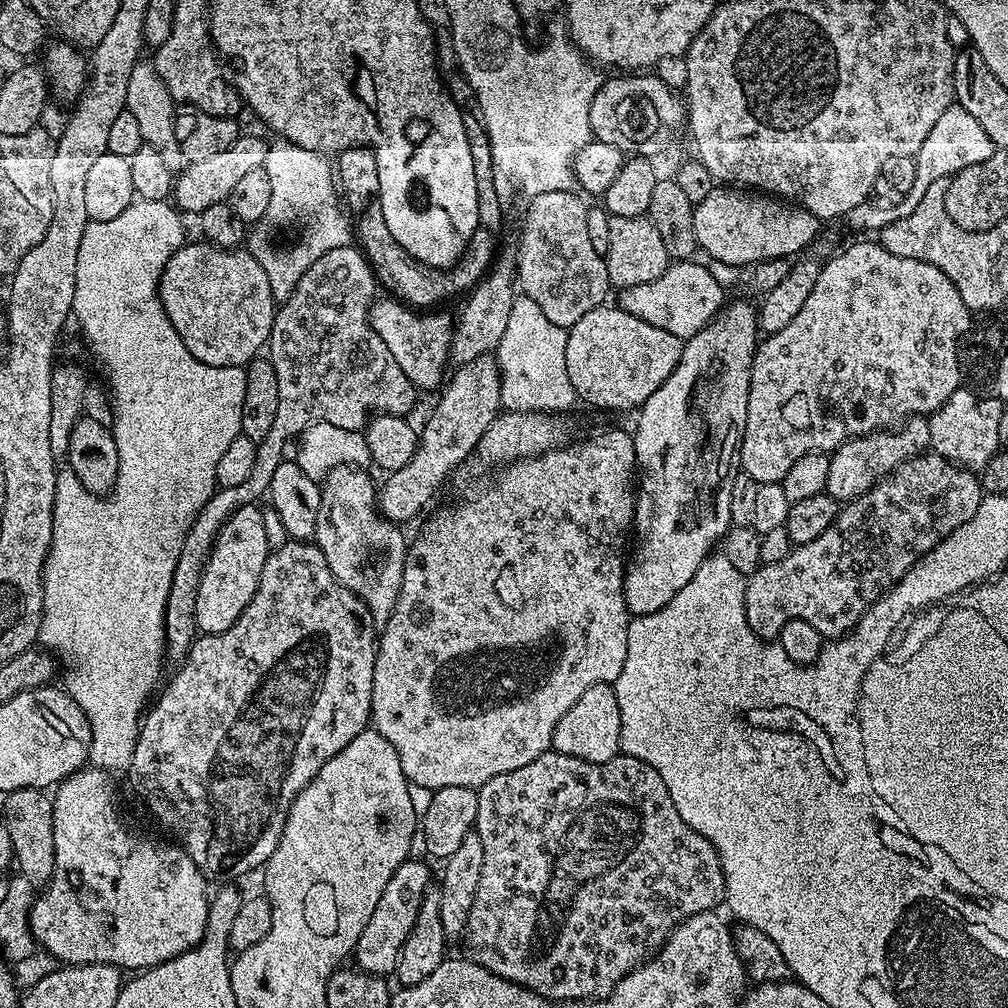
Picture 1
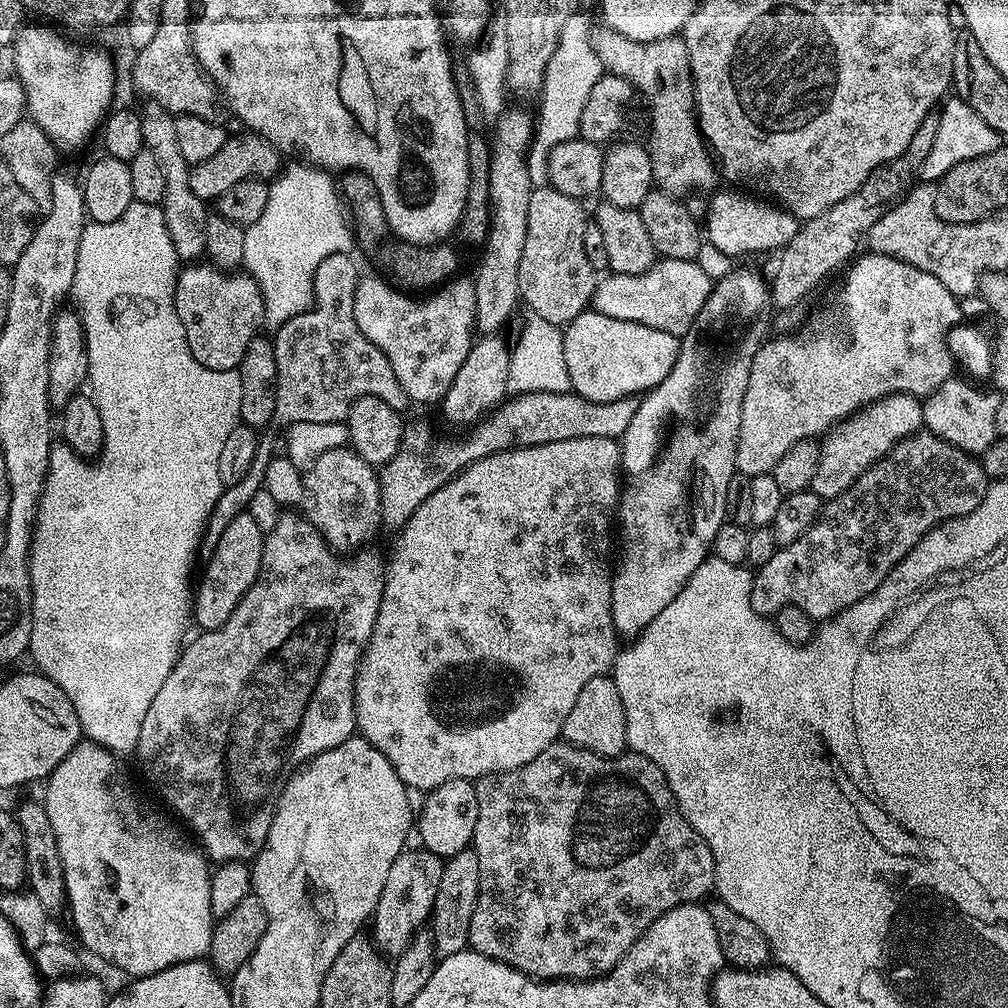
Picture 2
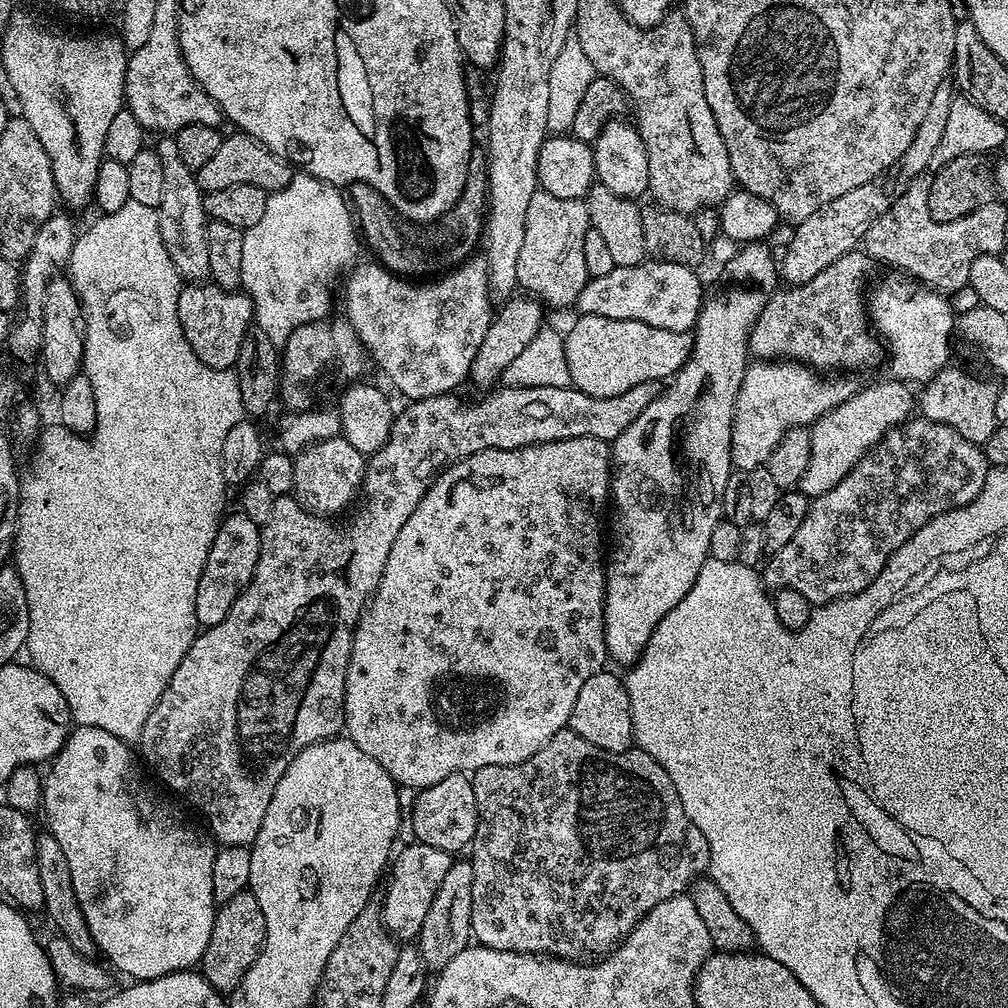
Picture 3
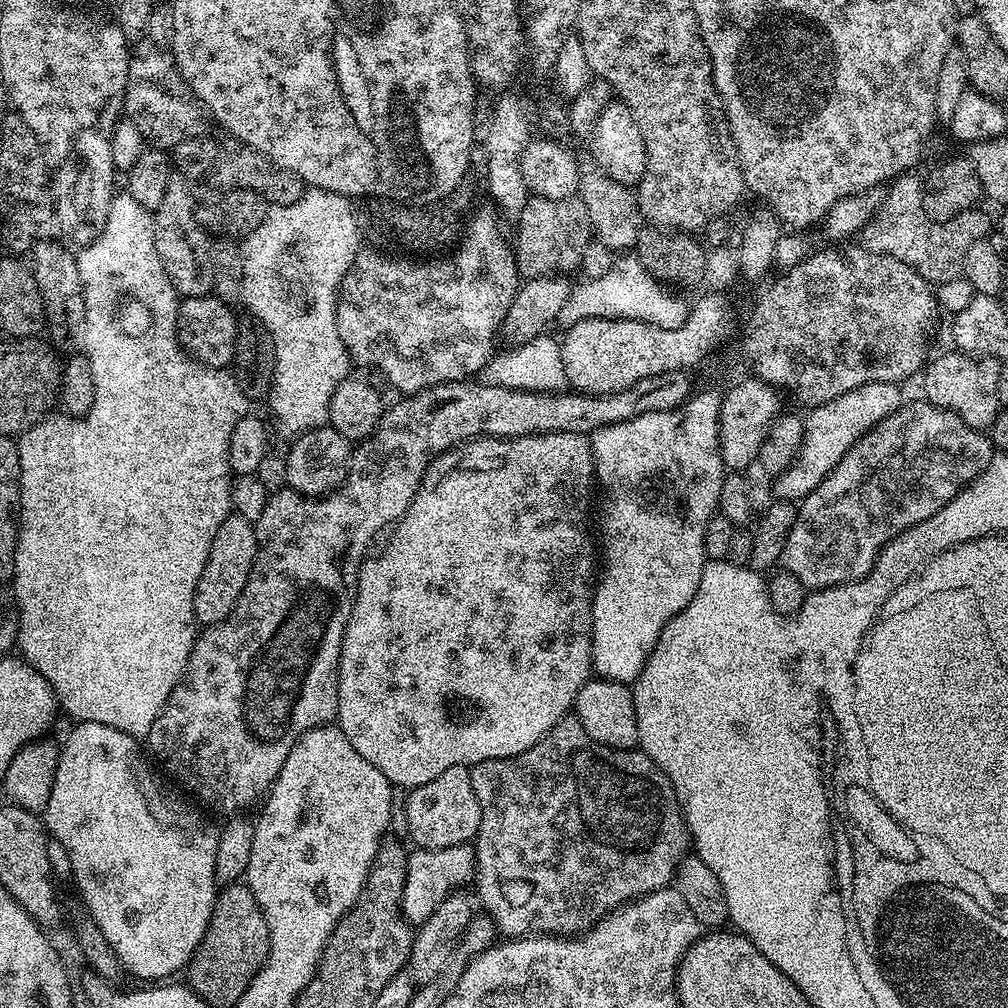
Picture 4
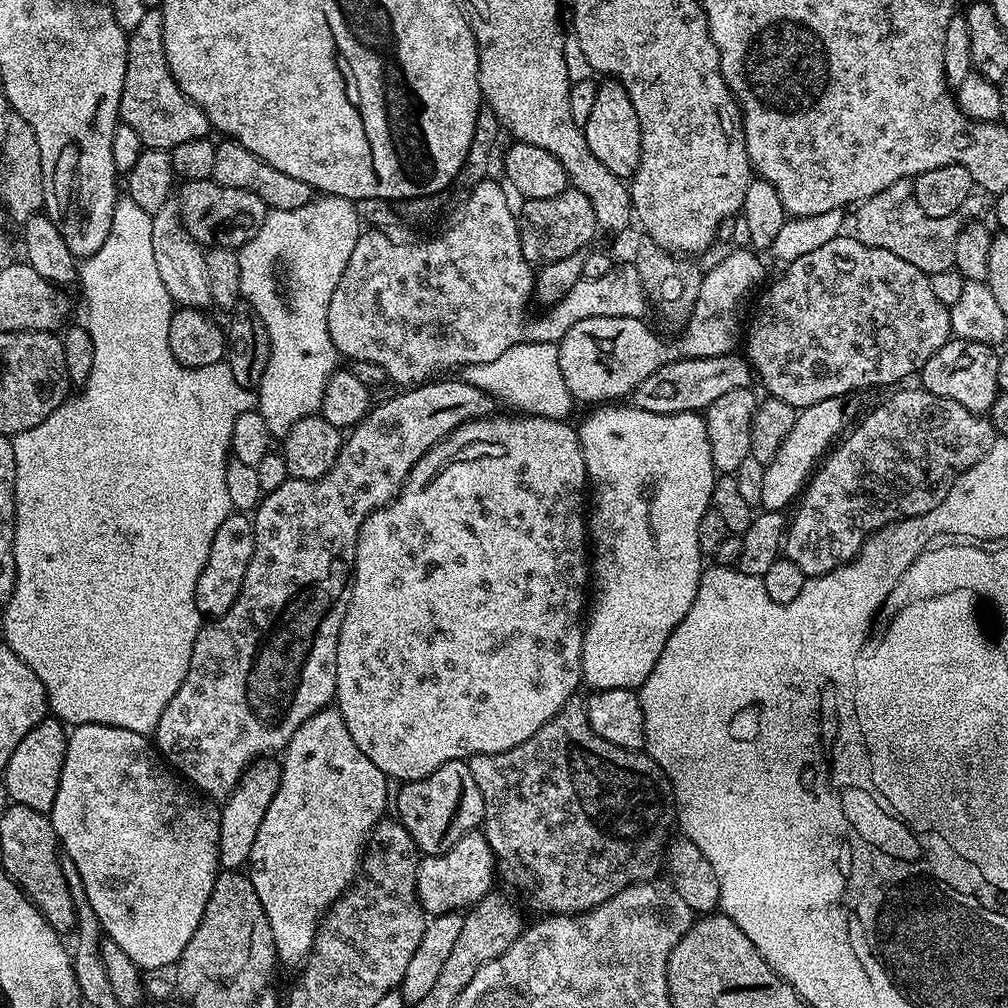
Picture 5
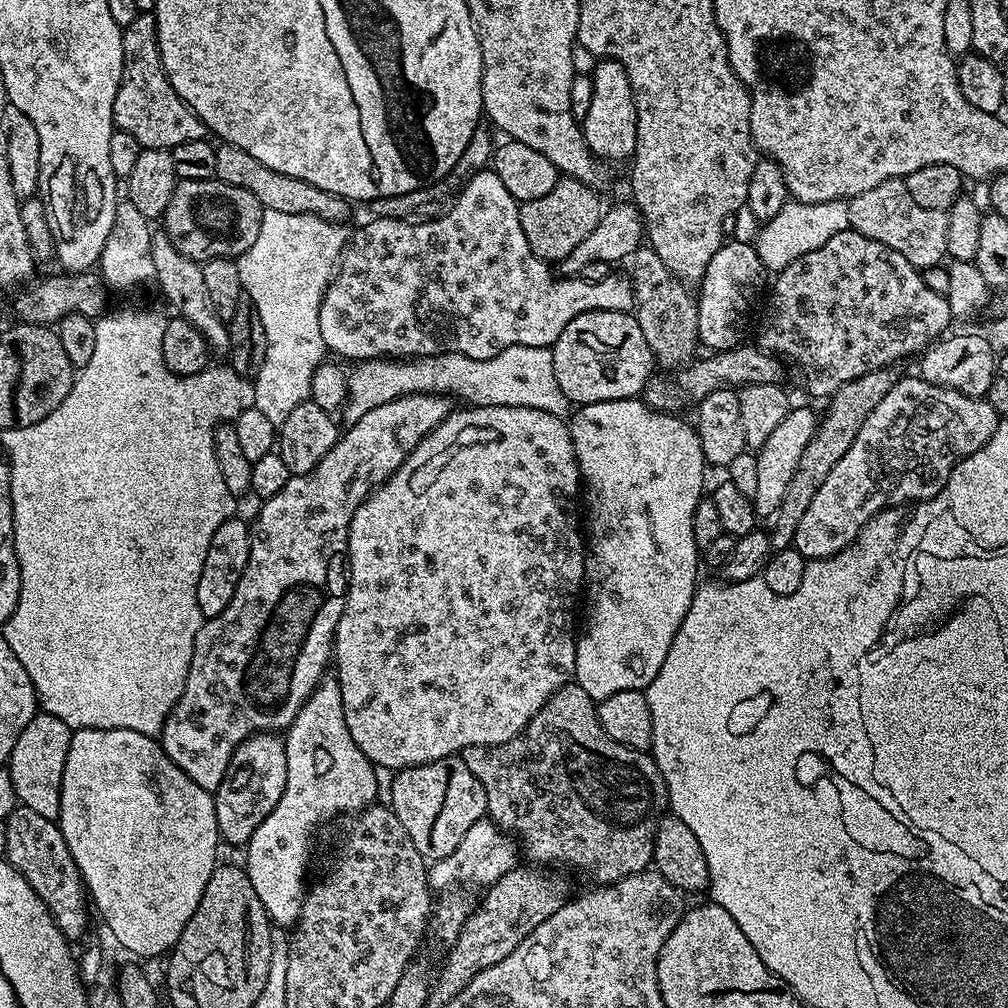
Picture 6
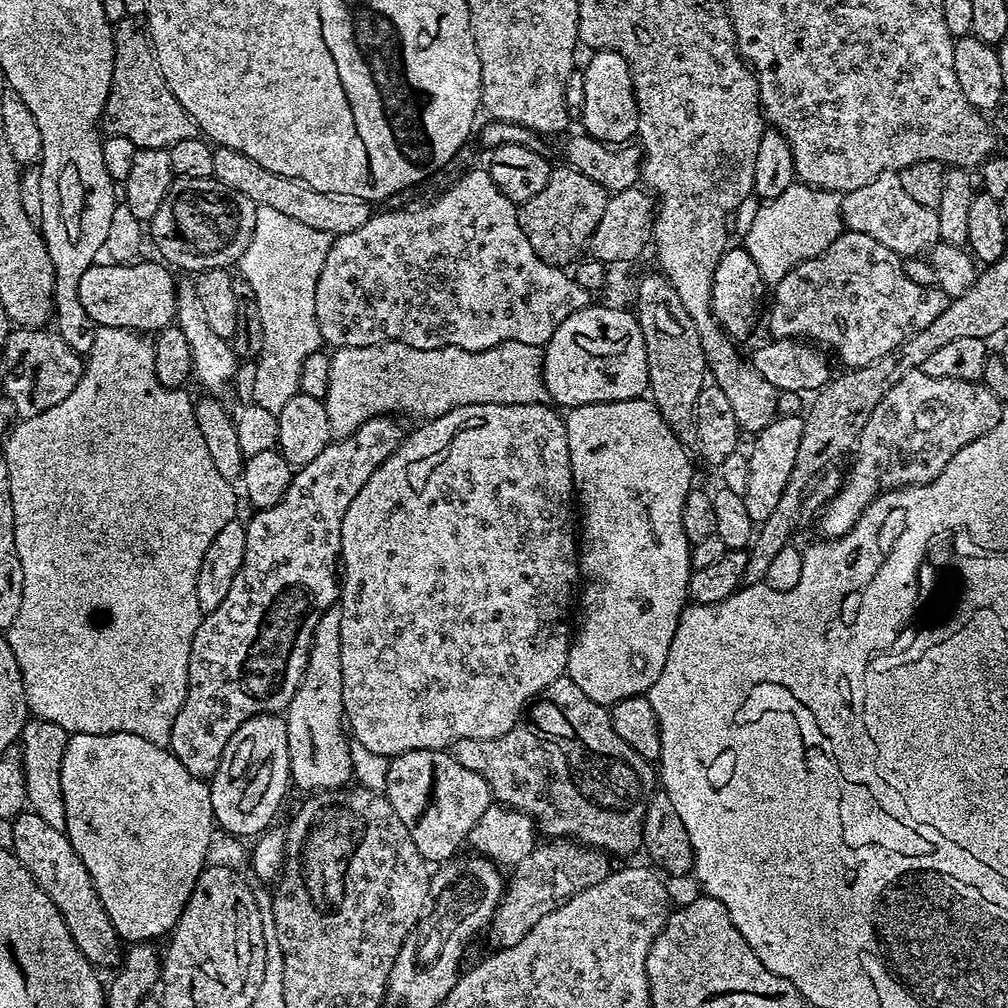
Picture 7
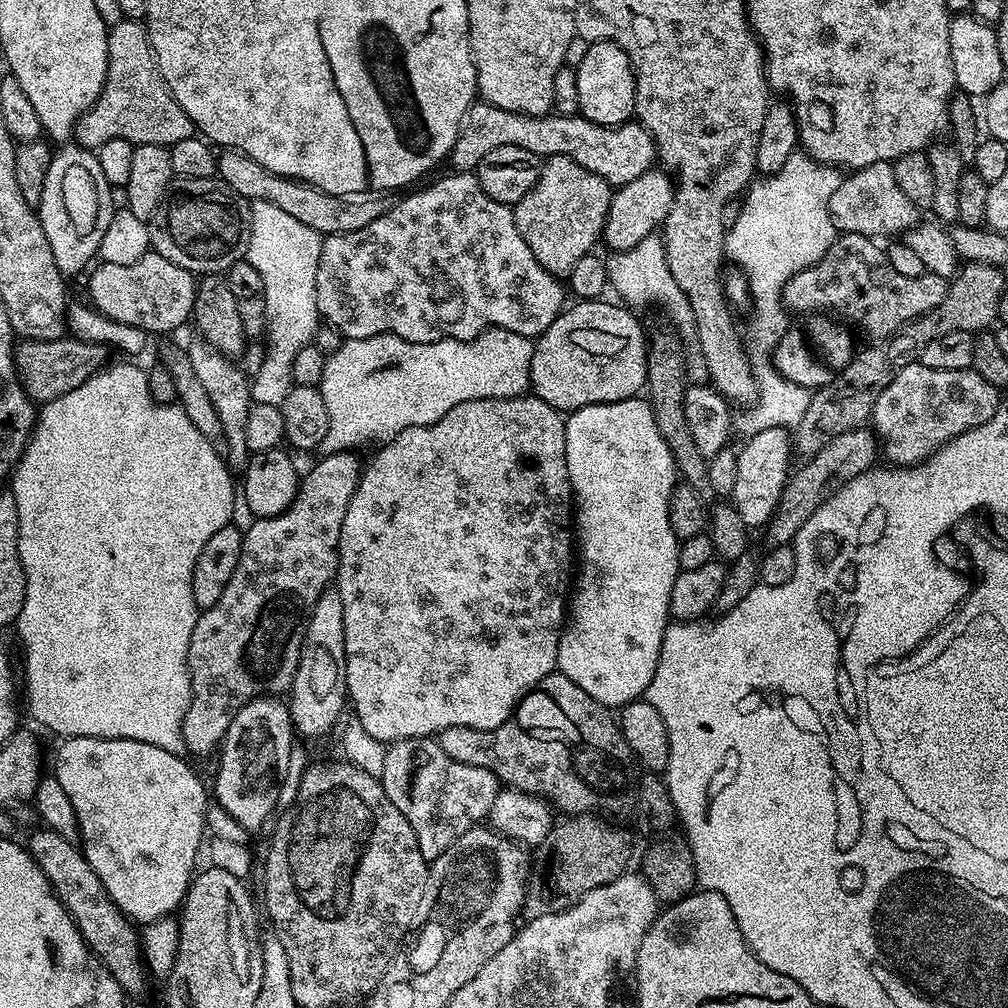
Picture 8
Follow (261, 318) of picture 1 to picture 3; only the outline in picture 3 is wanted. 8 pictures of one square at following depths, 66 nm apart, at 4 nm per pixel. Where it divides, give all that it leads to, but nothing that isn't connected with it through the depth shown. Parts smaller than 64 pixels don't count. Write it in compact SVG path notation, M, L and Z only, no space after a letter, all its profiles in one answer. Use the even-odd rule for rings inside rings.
M192 282L181 287L178 294L178 322L182 322L182 334L186 334L190 350L206 366L231 369L242 347L242 338L246 338L254 324L252 300L240 290L227 292L211 282Z

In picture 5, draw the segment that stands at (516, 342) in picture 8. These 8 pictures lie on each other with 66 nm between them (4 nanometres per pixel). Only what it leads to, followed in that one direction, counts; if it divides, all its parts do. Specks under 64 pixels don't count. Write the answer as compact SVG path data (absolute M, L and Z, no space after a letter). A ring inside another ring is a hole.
M526 342L515 344L506 350L494 362L470 364L463 369L462 378L470 386L478 386L478 390L489 396L510 404L511 409L519 410L530 416L545 416L551 420L569 419L574 401L566 386L566 378L562 378L562 366L558 366L559 347L546 342Z

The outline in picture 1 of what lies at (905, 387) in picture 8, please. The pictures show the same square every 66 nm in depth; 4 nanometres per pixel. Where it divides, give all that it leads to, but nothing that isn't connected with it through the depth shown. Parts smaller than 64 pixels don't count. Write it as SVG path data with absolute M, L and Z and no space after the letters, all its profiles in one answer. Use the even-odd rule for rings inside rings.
M929 450L921 455L911 456L908 460L903 460L894 471L883 476L869 492L862 494L856 500L847 501L841 507L840 513L834 518L834 522L830 526L826 526L826 530L822 530L822 534L818 534L818 538L814 538L814 542L795 545L792 552L786 554L786 558L782 558L782 562L761 564L755 574L747 577L746 583L742 588L742 603L746 614L746 622L750 626L750 630L754 630L754 634L759 636L761 640L771 642L771 640L775 641L779 637L782 626L786 626L786 622L801 620L802 622L810 622L810 626L814 626L814 630L818 630L820 636L825 638L843 638L847 632L853 631L856 623L868 613L868 607L875 600L879 600L884 593L892 589L905 574L913 571L917 562L930 550L934 550L934 546L938 546L938 542L942 542L950 533L958 530L962 526L962 522L970 522L970 518L974 518L974 514L981 511L982 501L985 499L985 496L986 493L975 471L962 468L954 461L942 458L934 451Z

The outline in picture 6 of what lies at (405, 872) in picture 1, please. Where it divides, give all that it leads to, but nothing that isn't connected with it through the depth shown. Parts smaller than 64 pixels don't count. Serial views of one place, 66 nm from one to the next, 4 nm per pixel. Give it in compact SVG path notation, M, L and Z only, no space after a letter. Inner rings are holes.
M491 818L474 822L470 830L466 830L462 842L458 842L458 850L454 854L446 854L446 858L431 861L428 869L428 887L433 893L448 892L461 884L464 888L480 888L487 890L491 884L498 882L502 874L517 867L518 844L509 833L503 832Z

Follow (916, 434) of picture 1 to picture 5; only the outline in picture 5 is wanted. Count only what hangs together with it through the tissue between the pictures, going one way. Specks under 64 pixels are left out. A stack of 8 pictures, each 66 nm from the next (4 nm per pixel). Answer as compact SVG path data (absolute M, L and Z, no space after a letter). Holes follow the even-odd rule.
M826 398L826 402L814 402L814 406L797 411L794 426L790 426L790 434L786 434L782 446L778 446L778 454L774 454L772 461L764 466L762 498L759 502L763 511L779 512L787 509L787 504L791 505L803 493L817 467L818 458L823 457L845 431L844 403L841 398Z

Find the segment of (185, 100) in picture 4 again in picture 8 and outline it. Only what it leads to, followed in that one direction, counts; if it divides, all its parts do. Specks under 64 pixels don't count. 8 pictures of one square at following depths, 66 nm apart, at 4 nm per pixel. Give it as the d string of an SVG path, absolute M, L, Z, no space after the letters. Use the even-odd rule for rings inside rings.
M122 19L108 30L108 73L106 82L88 112L76 123L75 143L95 150L110 138L126 138L131 144L163 144L170 146L190 138L194 125L186 110L178 106L174 94L166 86L156 65L147 23Z

